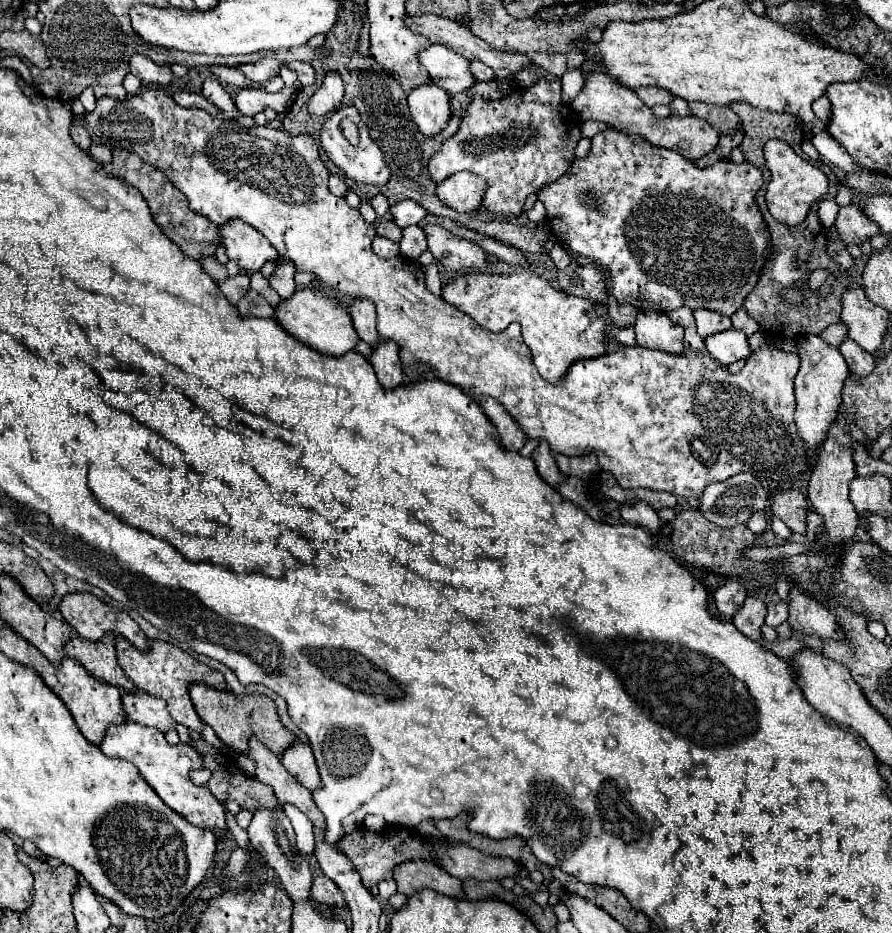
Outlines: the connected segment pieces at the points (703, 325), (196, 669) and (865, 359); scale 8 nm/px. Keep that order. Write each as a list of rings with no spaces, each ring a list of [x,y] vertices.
[[[696,310],[694,318],[696,318],[696,324],[698,324],[698,334],[702,338],[708,338],[712,334],[718,334],[718,332],[724,332],[724,330],[732,328],[732,320],[722,316],[722,314],[718,314],[718,312]]]
[[[118,636],[116,640],[116,654],[118,654],[118,664],[120,668],[124,670],[124,674],[134,682],[134,686],[150,696],[156,696],[156,698],[162,698],[168,702],[168,712],[170,716],[186,726],[188,730],[196,730],[196,732],[202,732],[202,720],[198,718],[194,706],[192,706],[192,700],[190,700],[190,686],[192,684],[220,684],[220,688],[224,690],[226,688],[226,680],[220,672],[208,668],[206,664],[198,662],[196,658],[192,658],[188,652],[176,648],[174,644],[166,644],[166,642],[160,642],[160,640],[154,640],[152,642],[152,648],[148,652],[138,652],[126,638]]]
[[[848,336],[844,338],[844,342],[840,344],[838,348],[842,352],[842,356],[846,358],[848,366],[850,366],[850,372],[852,374],[858,374],[858,376],[868,376],[874,368],[874,356],[868,354],[866,350],[862,350],[854,340],[850,340]]]

